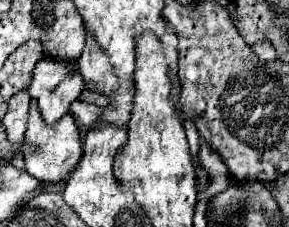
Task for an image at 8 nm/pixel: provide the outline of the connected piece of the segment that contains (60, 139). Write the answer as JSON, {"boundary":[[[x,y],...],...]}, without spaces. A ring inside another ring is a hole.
{"boundary":[[[31,100],[31,112],[29,112],[29,122],[27,122],[27,132],[25,132],[25,166],[31,176],[37,180],[45,182],[57,182],[65,178],[73,166],[77,166],[79,158],[83,154],[81,146],[81,136],[75,124],[75,118],[71,114],[65,114],[61,120],[55,124],[47,124],[37,108],[37,100]],[[35,146],[35,150],[33,150]]]}

